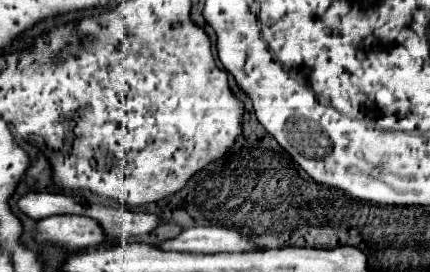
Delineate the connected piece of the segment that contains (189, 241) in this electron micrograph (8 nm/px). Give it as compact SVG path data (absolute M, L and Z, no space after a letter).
M191 227L183 229L175 239L157 245L165 251L193 251L193 253L221 253L221 251L251 251L255 245L241 233L225 227Z

